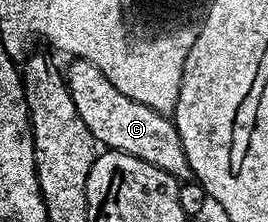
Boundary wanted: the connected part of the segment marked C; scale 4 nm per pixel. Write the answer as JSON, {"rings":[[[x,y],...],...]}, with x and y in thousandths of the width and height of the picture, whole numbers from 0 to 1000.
{"rings":[[[336,270],[254,275],[257,311],[239,311],[243,383],[257,396],[265,459],[280,459],[280,495],[295,495],[295,532],[325,563],[325,586],[362,626],[366,653],[425,685],[489,694],[534,730],[563,730],[563,748],[593,748],[623,784],[687,820],[709,806],[698,694],[683,676],[683,640],[660,599],[660,568],[619,509],[563,495],[534,477],[534,459],[504,459],[474,441],[474,423],[444,423],[407,356],[377,329],[369,297]]]}

